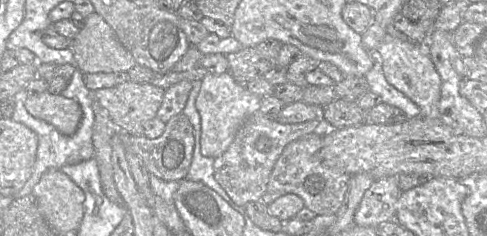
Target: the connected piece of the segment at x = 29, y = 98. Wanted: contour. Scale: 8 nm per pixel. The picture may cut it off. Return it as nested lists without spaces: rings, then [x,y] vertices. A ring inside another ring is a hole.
[[[48,91],[22,93],[20,97],[34,118],[51,124],[65,136],[71,136],[77,131],[82,119],[82,109],[77,101]]]

